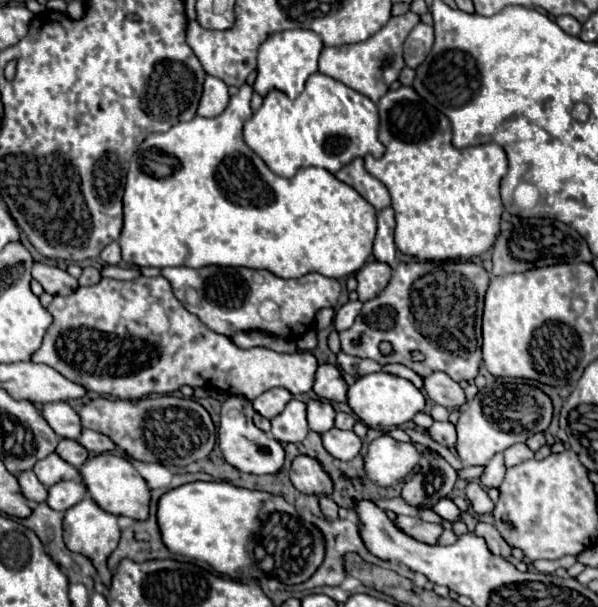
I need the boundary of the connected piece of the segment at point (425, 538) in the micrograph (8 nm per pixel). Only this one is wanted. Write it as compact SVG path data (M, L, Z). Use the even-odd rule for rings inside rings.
M397 516L395 526L399 530L403 530L407 536L411 536L419 542L425 542L425 544L437 544L439 534L443 532L441 526L423 522L421 518L413 518L413 516Z

